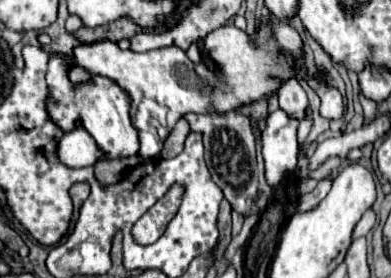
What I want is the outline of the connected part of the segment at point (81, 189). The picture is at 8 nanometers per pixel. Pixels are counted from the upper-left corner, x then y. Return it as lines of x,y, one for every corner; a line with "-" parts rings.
76,183
73,188
70,188
69,196
71,196
73,203
73,216
70,226
74,226
79,217
81,204
83,204
85,198
89,196
89,186
87,186
87,183

